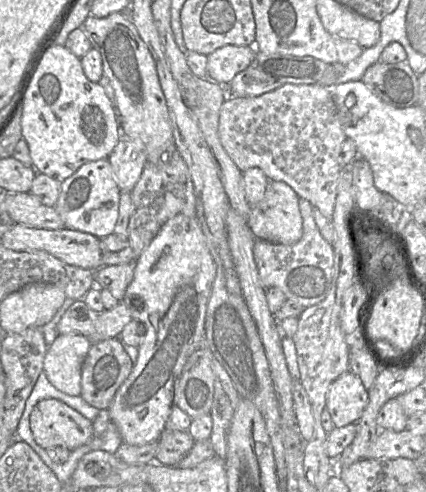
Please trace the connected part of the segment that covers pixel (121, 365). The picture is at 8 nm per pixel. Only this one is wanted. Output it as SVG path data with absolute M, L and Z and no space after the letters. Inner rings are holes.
M109 338L91 344L82 365L80 396L98 410L108 410L117 390L130 375L133 365L119 338Z

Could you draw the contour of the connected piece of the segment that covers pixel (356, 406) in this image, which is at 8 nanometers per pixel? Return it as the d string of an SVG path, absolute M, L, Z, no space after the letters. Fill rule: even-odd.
M350 370L340 375L327 392L326 409L334 427L356 423L368 402L368 390L361 379Z

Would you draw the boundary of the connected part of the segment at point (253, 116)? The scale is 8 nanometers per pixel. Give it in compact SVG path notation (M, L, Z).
M287 84L272 92L257 97L227 98L220 110L218 133L223 148L241 172L245 172L250 168L261 169L269 181L285 182L296 192L299 198L308 200L313 208L318 209L326 218L332 219L337 195L338 179L342 168L339 163L339 154L342 144L347 137L339 120L331 89L318 84Z

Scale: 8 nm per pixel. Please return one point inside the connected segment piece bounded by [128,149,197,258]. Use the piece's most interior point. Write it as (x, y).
(162, 191)

